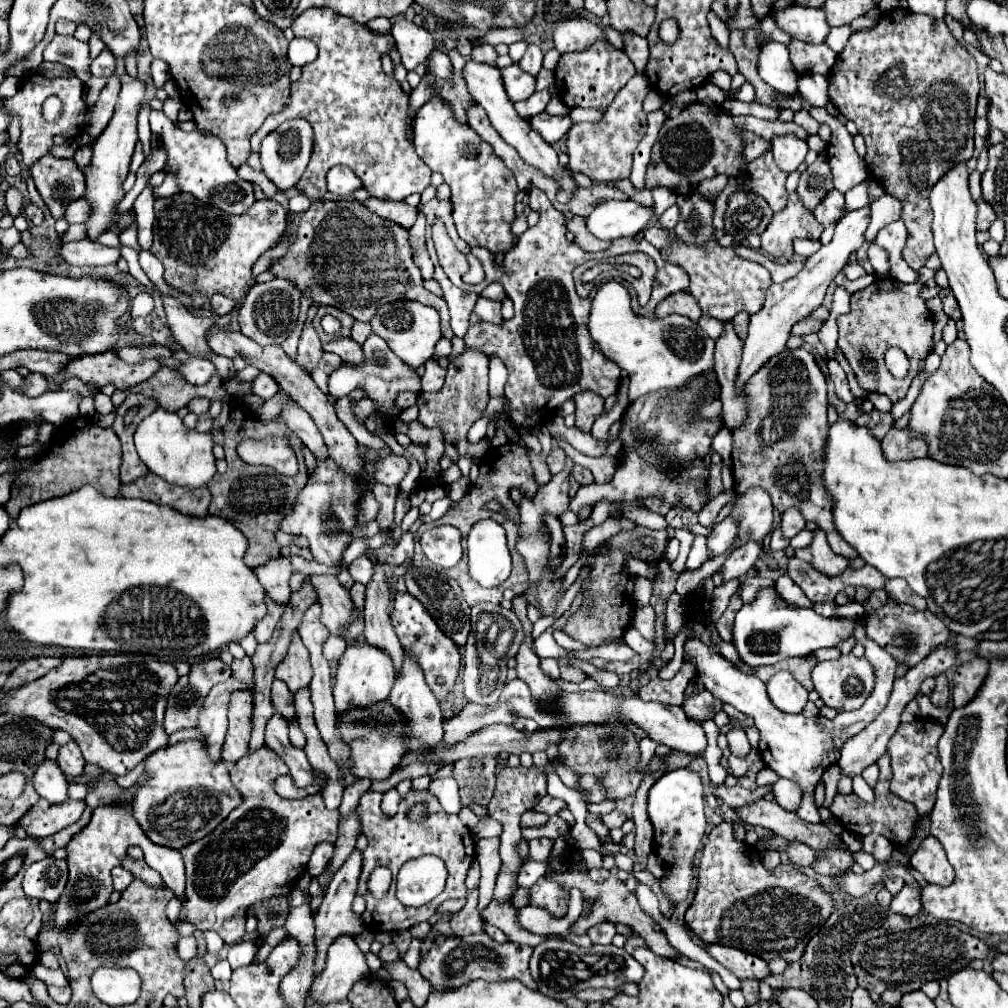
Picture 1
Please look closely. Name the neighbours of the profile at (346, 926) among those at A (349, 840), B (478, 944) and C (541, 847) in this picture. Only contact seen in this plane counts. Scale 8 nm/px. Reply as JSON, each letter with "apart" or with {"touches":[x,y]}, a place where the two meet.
{"A":{"touches":[345,860]},"B":"apart","C":"apart"}

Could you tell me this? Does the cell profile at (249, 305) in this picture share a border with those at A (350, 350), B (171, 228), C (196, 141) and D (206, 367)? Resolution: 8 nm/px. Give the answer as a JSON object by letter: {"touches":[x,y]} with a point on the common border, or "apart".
{"A":"apart","B":{"touches":[247,292]},"C":"apart","D":"apart"}

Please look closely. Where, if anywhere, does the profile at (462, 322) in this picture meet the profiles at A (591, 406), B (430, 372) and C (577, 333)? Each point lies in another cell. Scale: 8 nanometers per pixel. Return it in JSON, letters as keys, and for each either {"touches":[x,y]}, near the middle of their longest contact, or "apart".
{"A":"apart","B":"apart","C":{"touches":[466,331]}}

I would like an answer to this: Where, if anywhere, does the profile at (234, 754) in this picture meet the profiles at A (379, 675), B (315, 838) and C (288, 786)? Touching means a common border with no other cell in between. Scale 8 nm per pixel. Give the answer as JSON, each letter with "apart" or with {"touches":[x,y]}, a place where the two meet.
{"A":"apart","B":{"touches":[238,761]},"C":"apart"}

